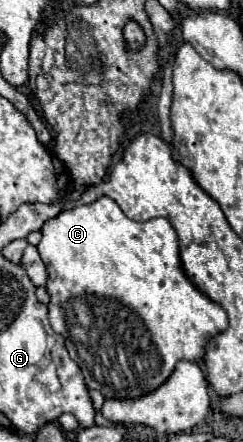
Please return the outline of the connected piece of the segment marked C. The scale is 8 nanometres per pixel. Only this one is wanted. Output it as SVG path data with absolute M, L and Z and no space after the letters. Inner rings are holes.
M101 197L89 205L79 205L47 219L41 235L37 249L49 275L49 321L55 333L65 337L65 347L71 359L79 363L87 389L97 389L105 397L115 399L145 395L171 375L179 359L201 361L207 339L227 327L225 311L185 277L179 261L177 233L163 217L133 221L113 199ZM79 299L85 299L85 305L73 307L73 301Z

